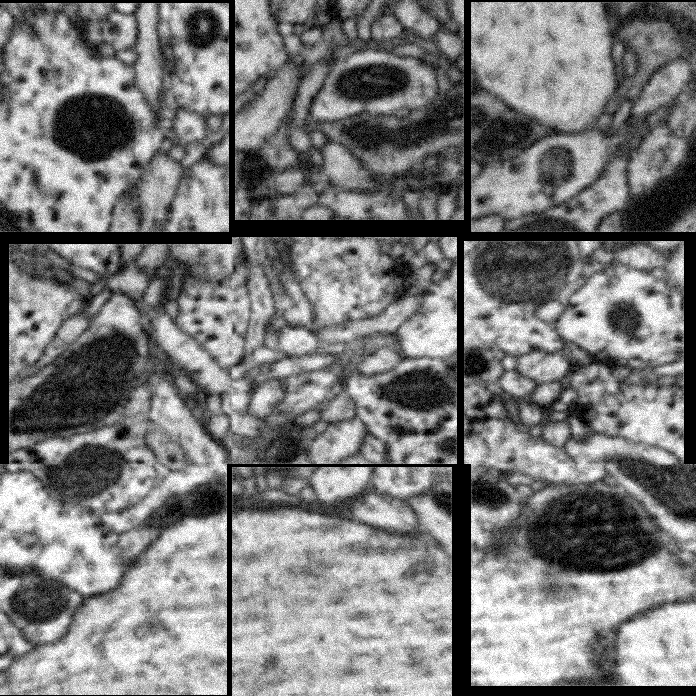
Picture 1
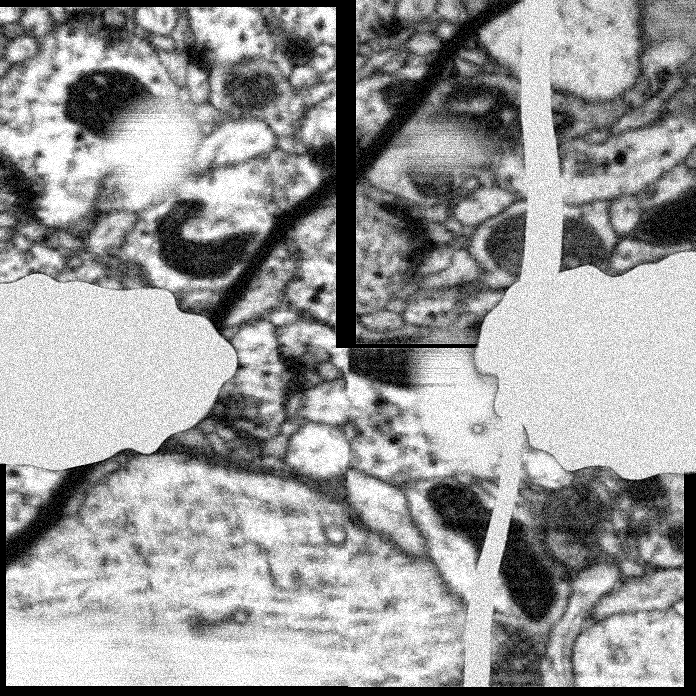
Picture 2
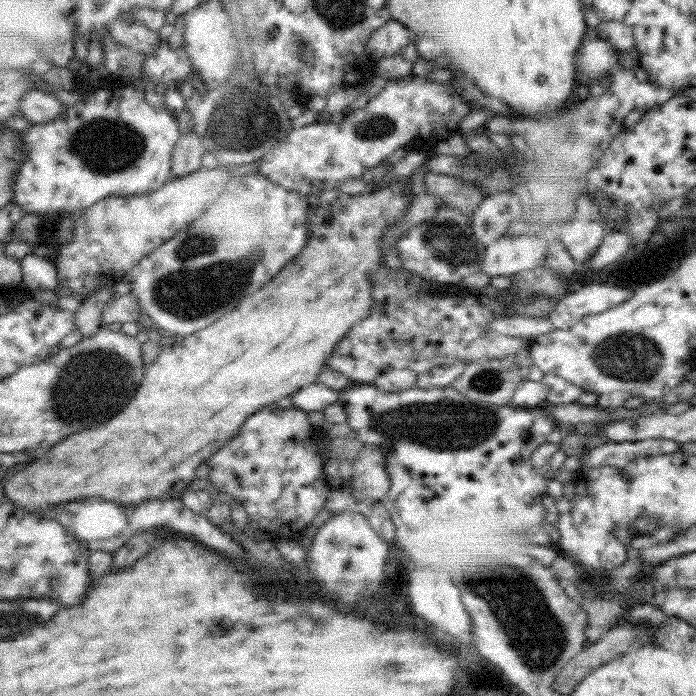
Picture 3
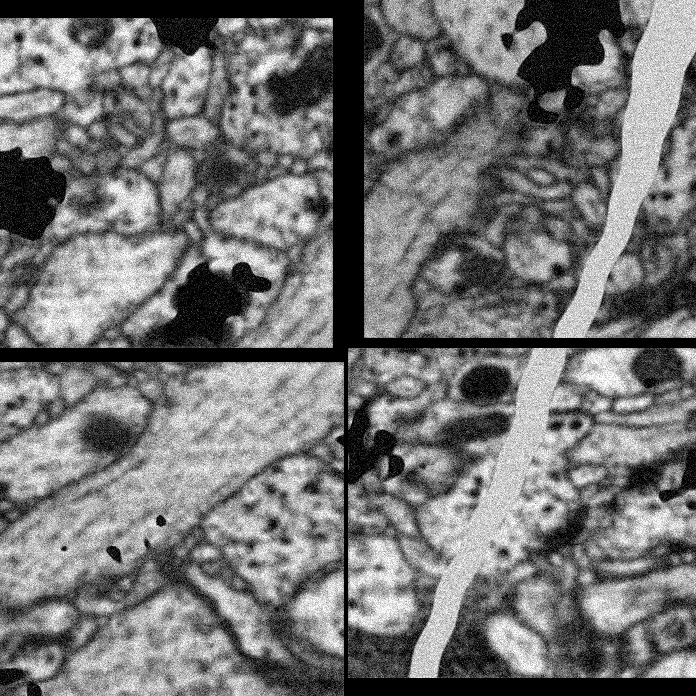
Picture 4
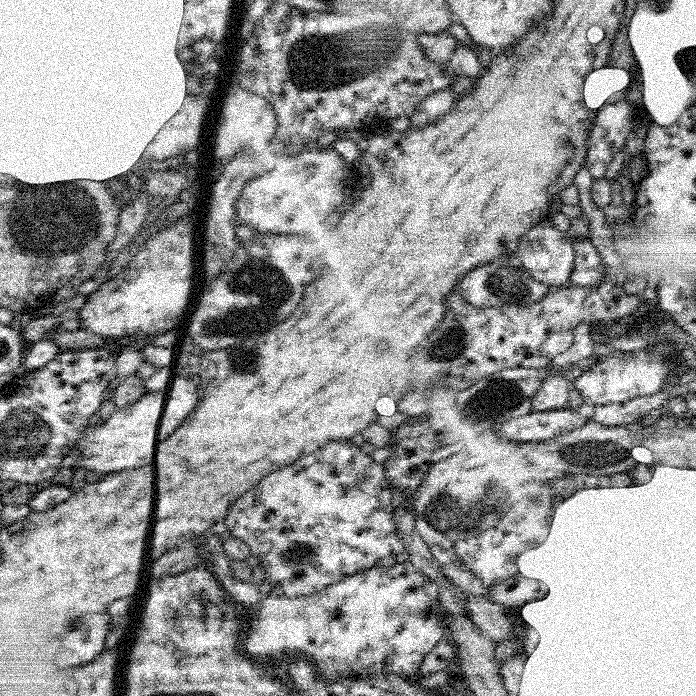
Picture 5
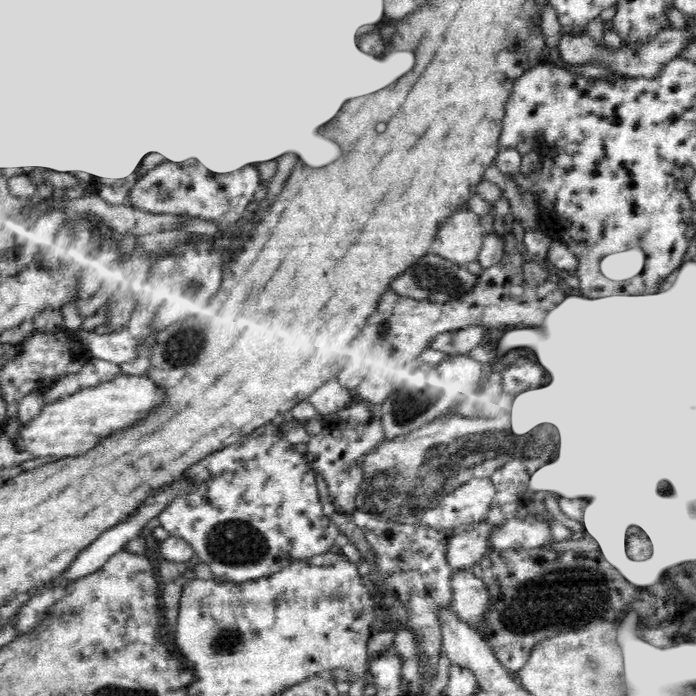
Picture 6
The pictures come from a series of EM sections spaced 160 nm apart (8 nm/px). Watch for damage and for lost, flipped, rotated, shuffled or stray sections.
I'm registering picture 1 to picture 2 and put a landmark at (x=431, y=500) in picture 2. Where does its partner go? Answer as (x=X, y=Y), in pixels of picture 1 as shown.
(x=476, y=505)

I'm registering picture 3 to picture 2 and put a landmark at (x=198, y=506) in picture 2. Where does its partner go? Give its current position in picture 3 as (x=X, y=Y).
(x=226, y=590)

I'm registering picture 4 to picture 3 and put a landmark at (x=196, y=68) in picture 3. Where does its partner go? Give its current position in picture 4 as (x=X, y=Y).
(x=177, y=125)

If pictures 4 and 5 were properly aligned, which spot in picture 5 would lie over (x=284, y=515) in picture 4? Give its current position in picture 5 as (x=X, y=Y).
(x=316, y=509)

